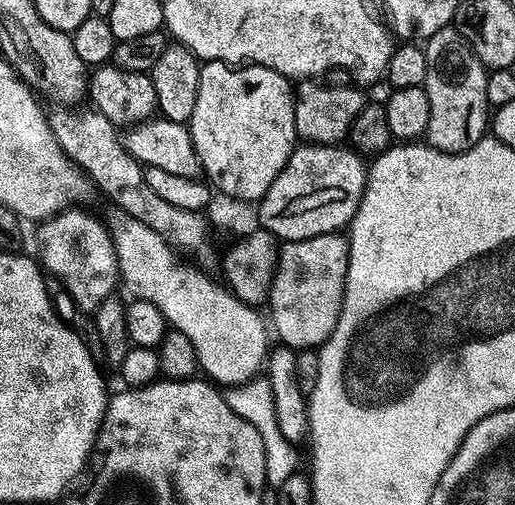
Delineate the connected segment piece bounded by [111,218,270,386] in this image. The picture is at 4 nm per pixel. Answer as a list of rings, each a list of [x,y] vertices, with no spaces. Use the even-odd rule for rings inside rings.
[[[120,218],[111,233],[123,287],[125,284],[135,299],[154,302],[169,325],[194,342],[200,372],[209,381],[237,386],[261,375],[270,351],[270,328],[253,305],[239,300],[219,279],[211,280],[194,265],[183,264],[175,256],[173,245],[150,230],[150,226]]]

